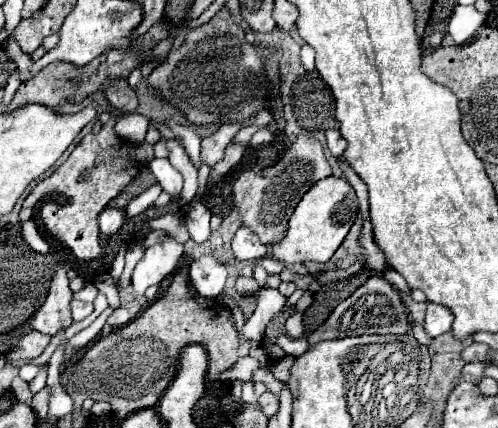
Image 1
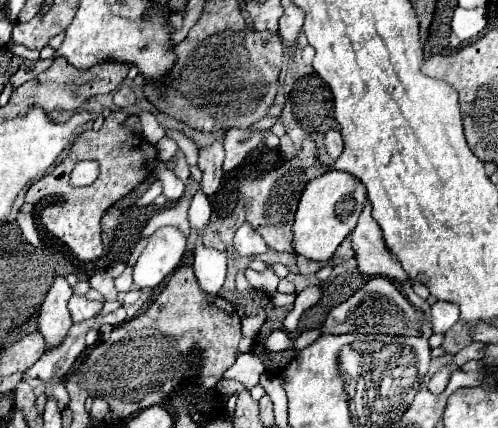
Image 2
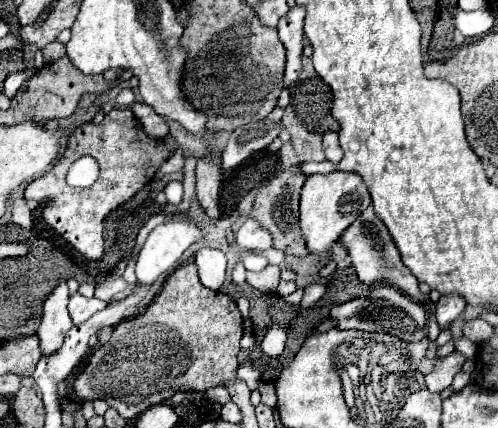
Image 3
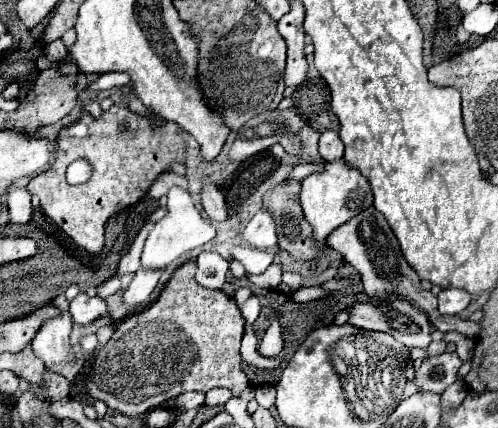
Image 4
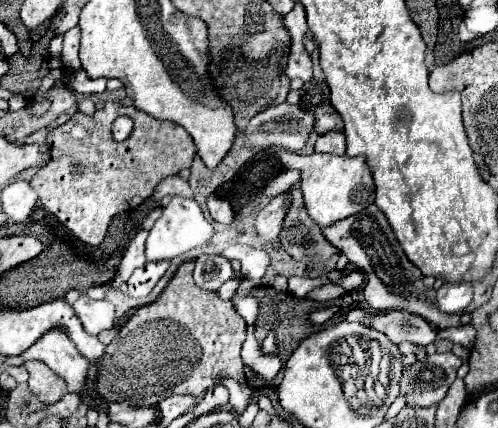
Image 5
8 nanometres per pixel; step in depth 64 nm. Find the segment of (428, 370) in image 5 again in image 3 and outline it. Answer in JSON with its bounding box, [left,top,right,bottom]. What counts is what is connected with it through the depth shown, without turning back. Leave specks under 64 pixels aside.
[424,350,466,392]

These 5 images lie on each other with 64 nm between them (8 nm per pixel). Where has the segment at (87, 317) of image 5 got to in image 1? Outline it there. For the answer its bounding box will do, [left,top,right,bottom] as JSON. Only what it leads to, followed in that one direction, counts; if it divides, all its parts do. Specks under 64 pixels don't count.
[70,300,94,322]

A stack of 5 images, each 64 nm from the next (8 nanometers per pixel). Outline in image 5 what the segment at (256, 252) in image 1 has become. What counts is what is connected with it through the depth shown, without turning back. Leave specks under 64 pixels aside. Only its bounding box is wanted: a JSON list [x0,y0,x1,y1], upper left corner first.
[254,192,292,244]

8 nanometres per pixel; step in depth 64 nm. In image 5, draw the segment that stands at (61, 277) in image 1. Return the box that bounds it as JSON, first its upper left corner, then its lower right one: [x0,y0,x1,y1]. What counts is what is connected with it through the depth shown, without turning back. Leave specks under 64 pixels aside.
[12,332,88,394]

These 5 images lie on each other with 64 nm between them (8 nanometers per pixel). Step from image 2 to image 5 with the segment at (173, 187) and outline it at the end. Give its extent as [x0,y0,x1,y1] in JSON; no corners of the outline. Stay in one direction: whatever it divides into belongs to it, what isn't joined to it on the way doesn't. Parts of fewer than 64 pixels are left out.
[146,196,214,260]

